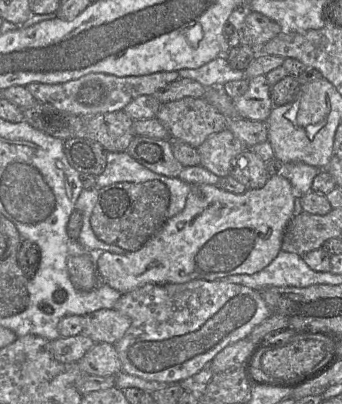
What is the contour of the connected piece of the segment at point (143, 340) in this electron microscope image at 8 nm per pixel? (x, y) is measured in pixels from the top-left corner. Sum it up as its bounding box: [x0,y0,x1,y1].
[113,280,270,384]

